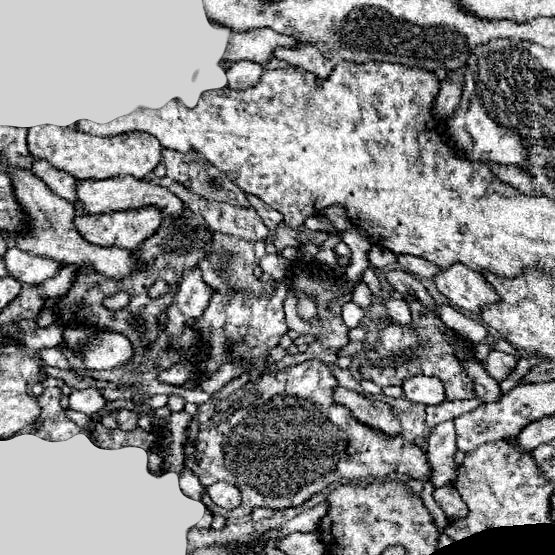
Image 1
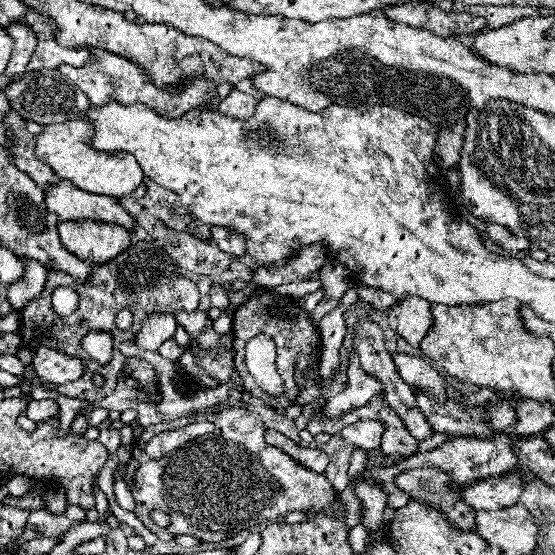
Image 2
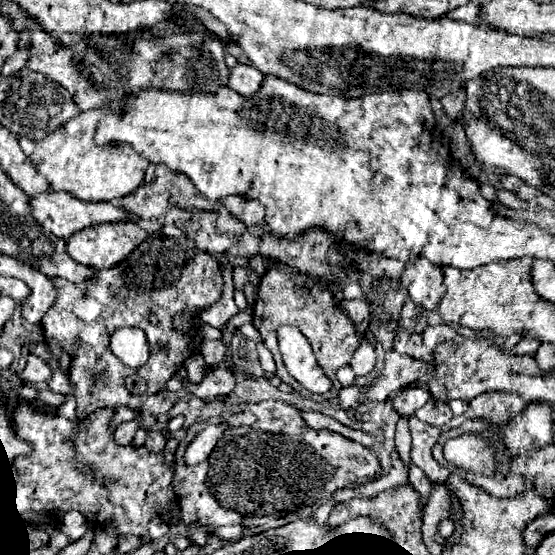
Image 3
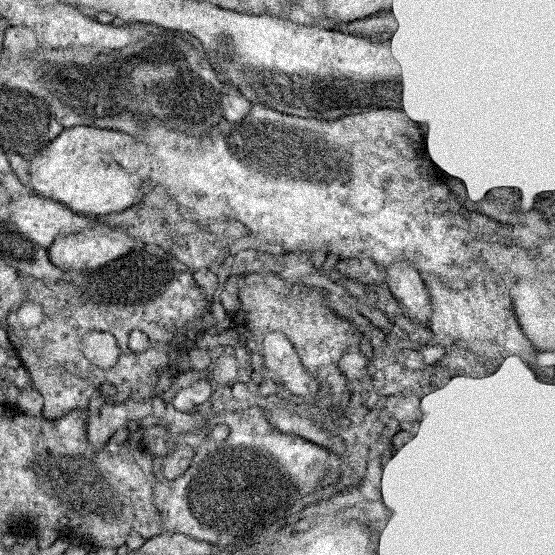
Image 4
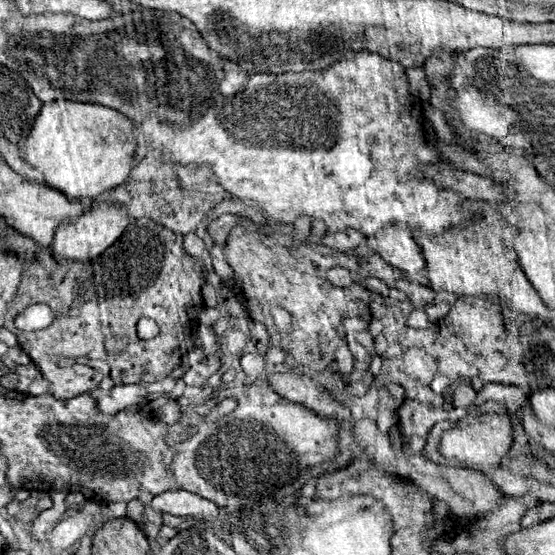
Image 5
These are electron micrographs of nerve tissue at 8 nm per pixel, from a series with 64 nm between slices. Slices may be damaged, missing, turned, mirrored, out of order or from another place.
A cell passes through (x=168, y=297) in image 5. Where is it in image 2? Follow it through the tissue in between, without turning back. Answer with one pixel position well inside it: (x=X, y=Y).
(x=146, y=280)

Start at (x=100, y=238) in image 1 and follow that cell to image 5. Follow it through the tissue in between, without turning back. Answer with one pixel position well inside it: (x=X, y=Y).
(x=92, y=232)

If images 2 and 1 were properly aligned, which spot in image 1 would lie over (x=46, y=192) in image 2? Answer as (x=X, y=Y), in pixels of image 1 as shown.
(x=59, y=188)

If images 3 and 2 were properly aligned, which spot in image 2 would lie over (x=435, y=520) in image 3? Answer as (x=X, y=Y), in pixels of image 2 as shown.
(x=379, y=547)

